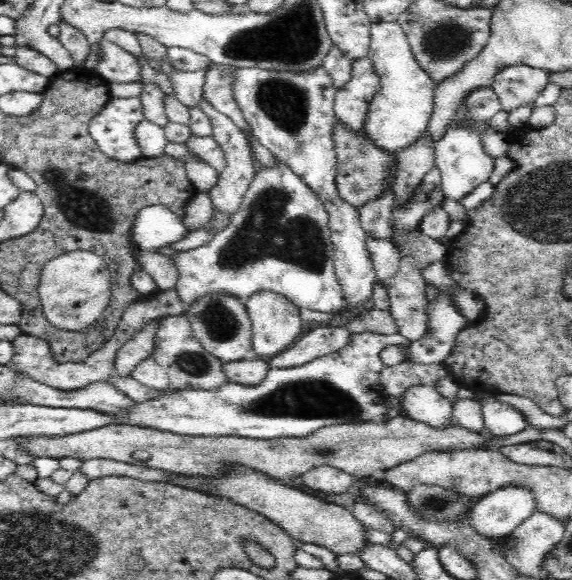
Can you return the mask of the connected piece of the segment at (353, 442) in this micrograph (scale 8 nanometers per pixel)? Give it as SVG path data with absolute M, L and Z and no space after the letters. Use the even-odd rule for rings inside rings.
M396 416L388 421L374 423L344 423L332 425L314 431L308 437L252 439L248 437L224 435L201 436L180 435L156 430L156 428L132 426L130 424L110 424L65 436L20 436L19 447L34 457L80 458L81 460L102 458L123 461L132 465L163 469L171 473L190 475L220 475L226 465L240 465L284 480L298 477L315 467L330 466L360 479L374 471L389 470L391 467L416 459L420 454L429 451L446 452L450 450L488 450L488 438L498 437L487 432L486 435L464 429L456 422L451 422L444 429L430 427L427 423L418 422L408 416ZM136 451L150 453L150 458L141 461L134 455Z

